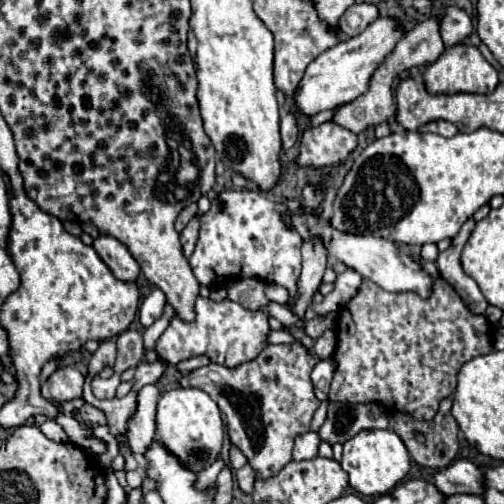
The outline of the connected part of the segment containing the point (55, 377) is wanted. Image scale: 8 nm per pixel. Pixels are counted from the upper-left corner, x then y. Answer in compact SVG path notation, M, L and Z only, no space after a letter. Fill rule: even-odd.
M65 366L65 368L57 368L49 376L49 380L41 388L41 394L49 402L61 404L79 398L83 392L83 384L85 384L85 376L75 366Z

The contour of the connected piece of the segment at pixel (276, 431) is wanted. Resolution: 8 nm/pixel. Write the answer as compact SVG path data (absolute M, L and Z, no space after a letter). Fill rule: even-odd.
M269 344L253 362L237 366L237 370L209 364L185 374L181 386L205 390L219 404L227 418L231 444L245 454L257 478L267 480L291 462L295 436L309 432L311 418L319 408L309 378L317 362L303 344Z

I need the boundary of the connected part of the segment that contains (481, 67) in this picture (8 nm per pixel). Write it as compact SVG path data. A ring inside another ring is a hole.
M455 44L447 46L445 52L427 66L423 74L425 86L431 94L457 94L457 92L471 92L471 94L491 94L499 84L497 70L483 58L477 46L473 44Z

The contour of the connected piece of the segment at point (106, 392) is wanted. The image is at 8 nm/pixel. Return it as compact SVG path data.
M113 374L111 378L101 378L101 376L95 376L93 382L91 382L91 388L93 388L93 394L97 398L113 398L115 396L115 390L119 386L119 374Z

